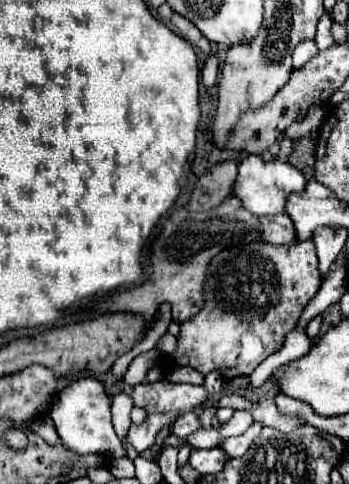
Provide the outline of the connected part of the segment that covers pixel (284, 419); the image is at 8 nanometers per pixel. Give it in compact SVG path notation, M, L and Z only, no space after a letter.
M234 394L234 396L224 396L224 398L220 400L220 406L232 406L232 408L236 408L238 404L240 404L240 408L250 410L256 422L260 422L262 426L276 428L276 430L280 430L280 432L292 432L292 430L296 430L298 426L304 424L304 422L298 420L298 418L290 418L290 416L280 414L272 398L262 398L262 400L254 402L254 400L246 400L244 396L238 398L238 396Z

